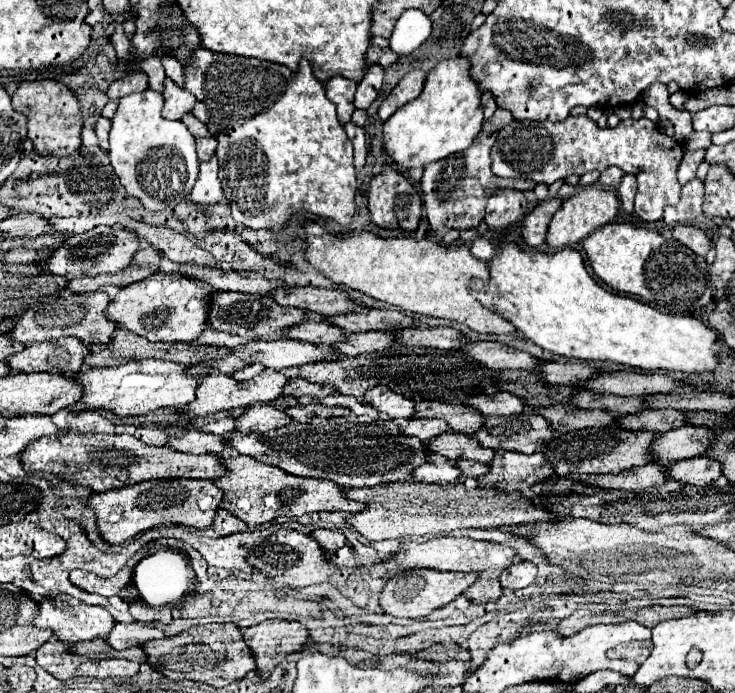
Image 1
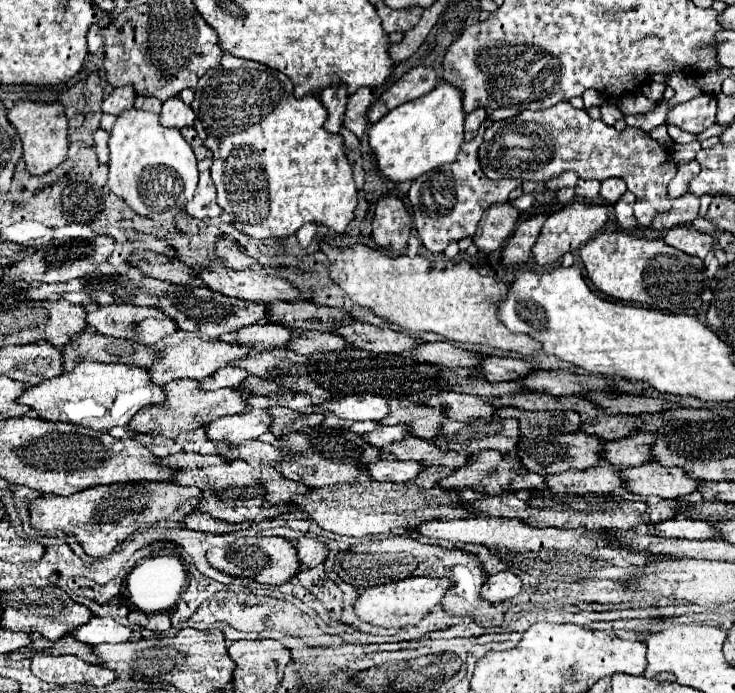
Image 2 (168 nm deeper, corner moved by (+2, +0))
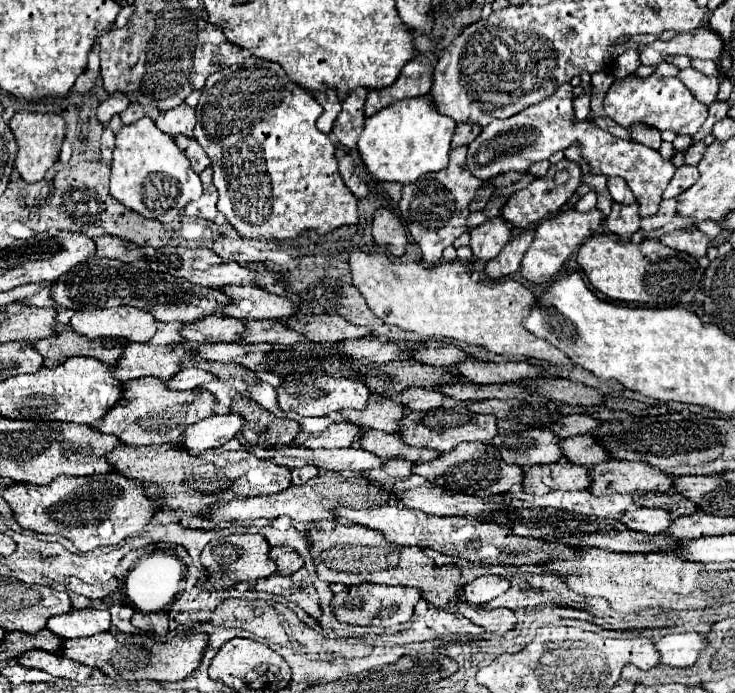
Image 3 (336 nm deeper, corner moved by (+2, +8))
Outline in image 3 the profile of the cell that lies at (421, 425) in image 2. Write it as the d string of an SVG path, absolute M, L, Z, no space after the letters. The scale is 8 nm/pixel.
M374 394L364 410L344 410L340 416L342 420L354 422L362 428L394 432L394 428L398 428L398 420L402 420L406 412L408 410L402 408L402 404L386 400L380 394Z

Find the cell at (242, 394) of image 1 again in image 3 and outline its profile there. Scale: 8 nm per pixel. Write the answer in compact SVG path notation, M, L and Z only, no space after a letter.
M138 378L124 384L122 400L102 418L98 430L114 434L124 444L134 446L174 444L186 426L214 414L216 404L216 396L208 390L170 390L162 378Z

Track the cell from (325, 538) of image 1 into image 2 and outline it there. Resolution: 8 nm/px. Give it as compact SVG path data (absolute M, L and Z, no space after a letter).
M302 536L296 544L296 558L300 562L300 568L314 568L324 562L326 548L322 542Z

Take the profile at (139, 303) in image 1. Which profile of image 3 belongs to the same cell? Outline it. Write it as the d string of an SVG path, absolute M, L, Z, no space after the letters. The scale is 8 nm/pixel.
M118 306L76 310L76 314L70 318L70 326L76 334L88 338L108 336L130 342L148 342L158 330L158 320L134 306Z

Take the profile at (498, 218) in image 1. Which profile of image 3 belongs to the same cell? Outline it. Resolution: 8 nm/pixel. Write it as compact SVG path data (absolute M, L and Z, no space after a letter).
M502 216L490 218L484 224L472 228L470 232L470 248L476 258L480 260L492 260L500 254L504 244L512 238L512 228Z

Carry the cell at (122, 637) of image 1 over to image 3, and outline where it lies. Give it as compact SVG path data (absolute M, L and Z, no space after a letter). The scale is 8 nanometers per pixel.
M84 608L72 610L62 616L52 616L46 624L48 630L58 634L60 638L80 638L80 636L94 636L100 632L108 632L112 628L110 612L104 608Z

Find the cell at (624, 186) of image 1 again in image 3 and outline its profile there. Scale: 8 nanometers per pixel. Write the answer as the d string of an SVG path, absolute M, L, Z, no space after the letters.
M612 204L612 212L606 218L606 228L618 234L622 240L628 240L640 228L640 214L638 204Z

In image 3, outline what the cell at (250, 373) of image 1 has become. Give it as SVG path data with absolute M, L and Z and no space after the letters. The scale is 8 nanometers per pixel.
M182 368L174 378L170 378L168 386L170 388L176 388L176 390L194 390L194 388L200 388L202 384L214 380L216 376L208 370L200 370L200 368Z

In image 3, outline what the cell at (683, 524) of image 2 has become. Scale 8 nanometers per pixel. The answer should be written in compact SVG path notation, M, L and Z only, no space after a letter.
M658 508L626 510L620 520L630 530L638 530L638 532L646 532L646 534L662 534L662 532L666 532L668 524L674 522L674 518L670 516L670 512L662 512Z

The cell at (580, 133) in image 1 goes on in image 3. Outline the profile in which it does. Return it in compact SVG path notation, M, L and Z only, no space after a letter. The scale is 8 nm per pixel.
M562 84L556 92L544 98L536 106L528 106L522 112L506 118L494 120L476 136L468 146L468 170L480 178L488 180L492 176L516 170L526 172L534 162L548 160L556 152L564 152L568 146L578 144L580 154L592 172L604 176L620 176L628 182L640 204L640 216L656 214L662 202L662 192L666 190L676 168L672 160L664 160L658 150L638 144L636 140L622 140L610 132L598 128L592 120L578 120L572 106L572 86Z

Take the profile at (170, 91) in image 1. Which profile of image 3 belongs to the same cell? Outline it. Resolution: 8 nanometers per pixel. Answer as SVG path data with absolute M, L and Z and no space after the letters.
M182 104L178 108L172 108L170 112L160 112L160 116L156 120L156 126L162 132L170 134L170 136L178 136L178 134L192 136L194 124L196 124L194 108L190 108L188 104Z

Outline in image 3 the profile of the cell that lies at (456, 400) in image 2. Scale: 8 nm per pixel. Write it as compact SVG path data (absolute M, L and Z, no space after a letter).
M406 388L400 396L398 402L404 404L410 410L436 410L436 408L452 408L454 400L434 388Z

